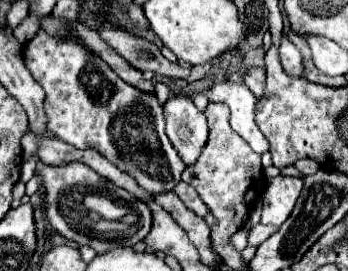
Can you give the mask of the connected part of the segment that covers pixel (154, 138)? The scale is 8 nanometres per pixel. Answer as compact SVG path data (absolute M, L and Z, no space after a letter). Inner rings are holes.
M39 29L37 35L23 45L23 61L47 93L47 125L55 137L77 149L97 149L155 195L171 191L181 181L185 163L165 135L163 107L153 93L143 93L125 83L81 41L71 37L55 39L45 29Z

